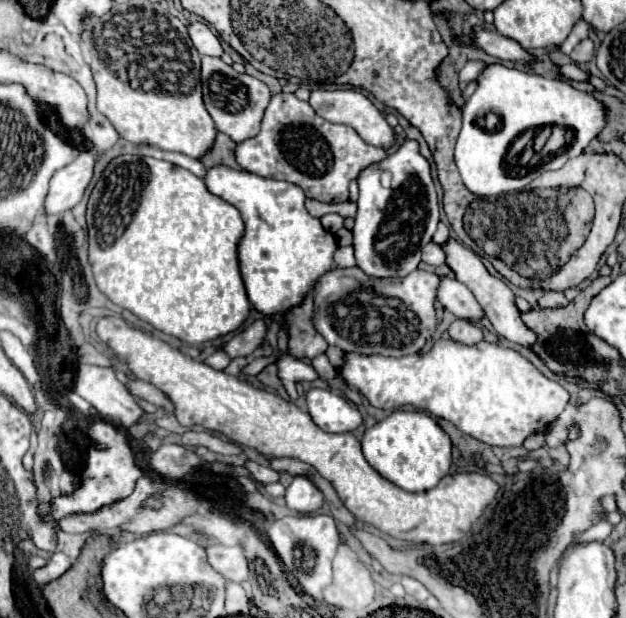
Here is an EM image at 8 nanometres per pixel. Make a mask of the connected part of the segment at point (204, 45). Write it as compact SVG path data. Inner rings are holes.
M191 23L189 37L201 55L211 55L211 57L223 55L223 47L221 47L219 37L205 23Z

